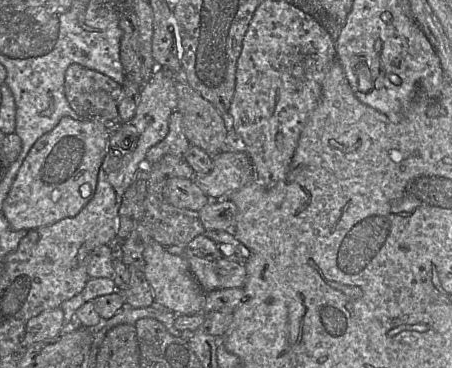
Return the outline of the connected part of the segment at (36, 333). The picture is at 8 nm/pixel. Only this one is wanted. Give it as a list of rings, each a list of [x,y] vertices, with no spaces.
[[[60,307],[43,311],[27,322],[23,347],[52,339],[67,328],[64,312]]]

